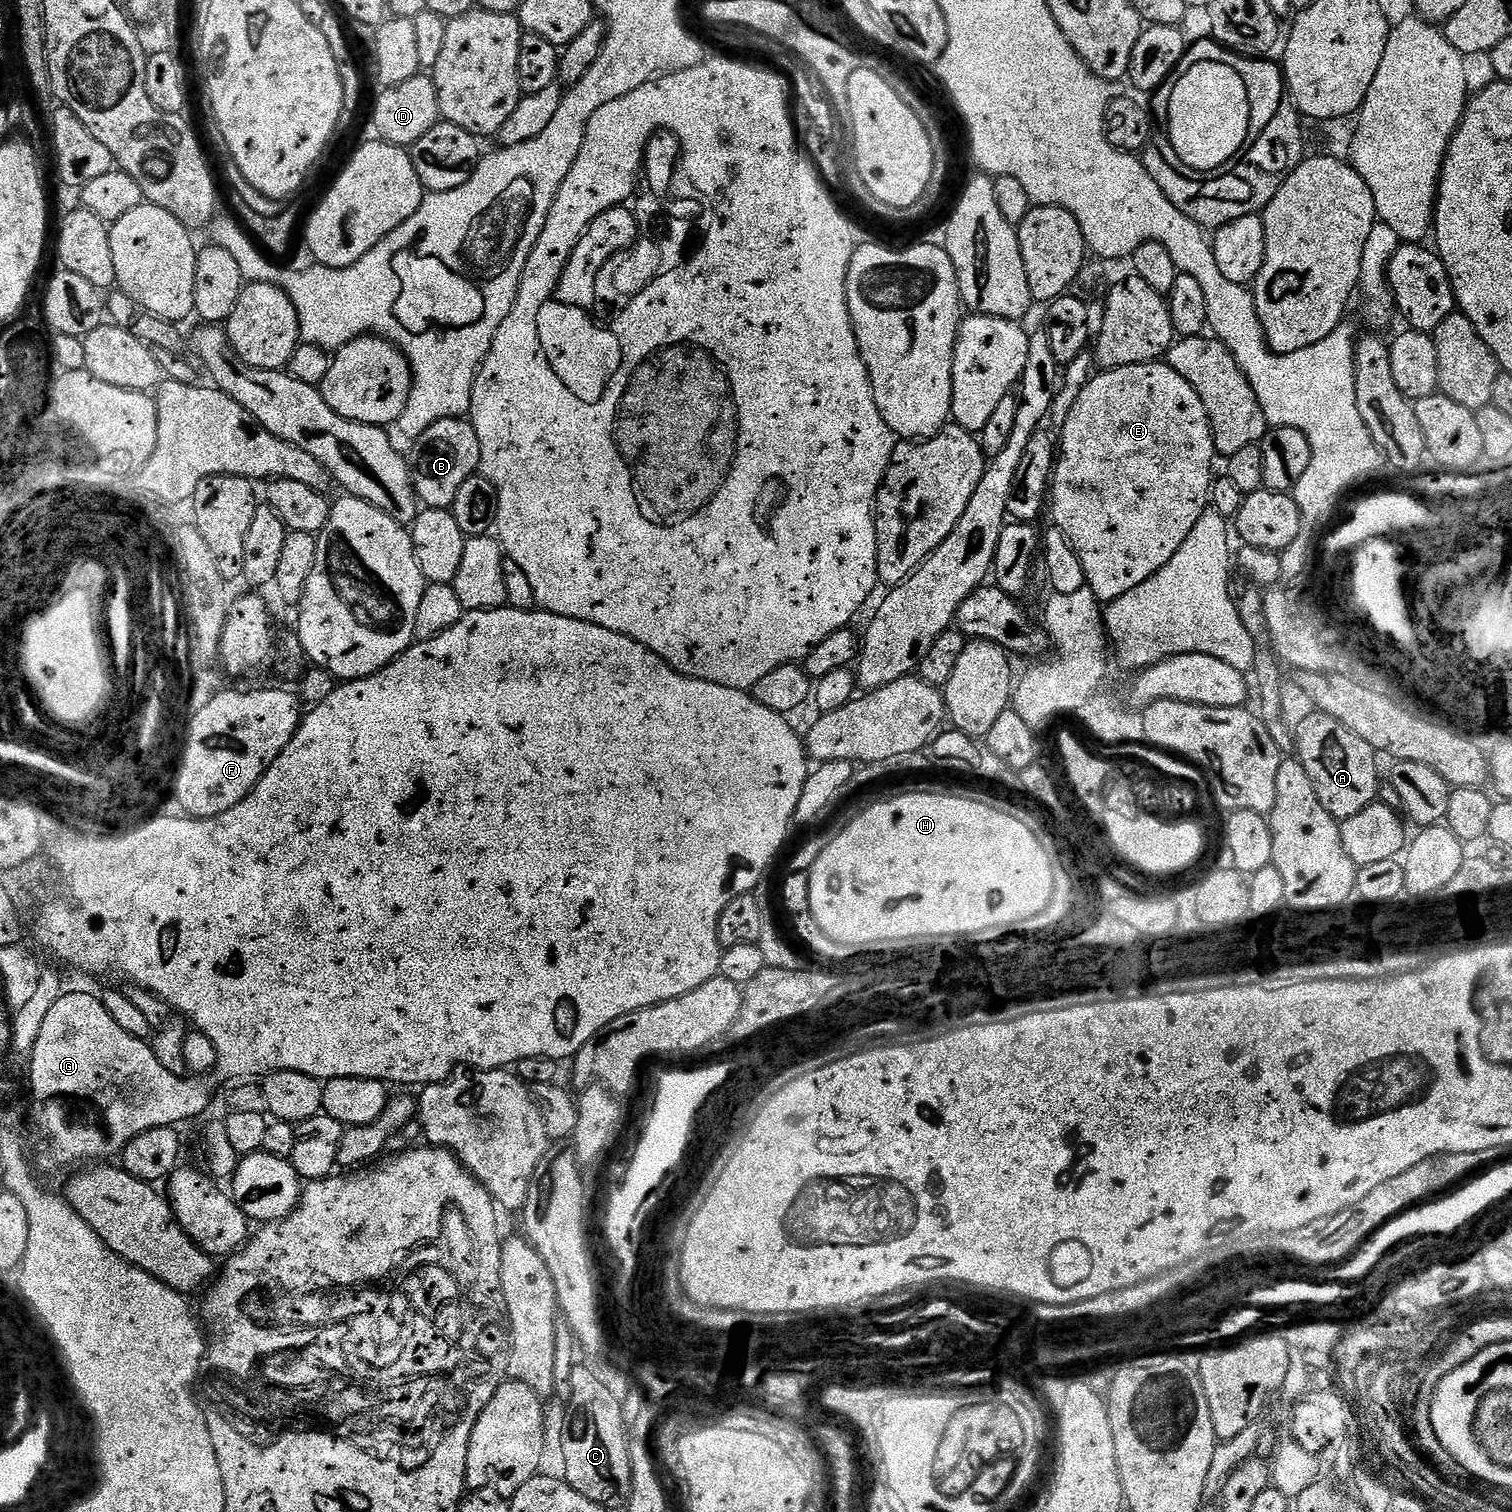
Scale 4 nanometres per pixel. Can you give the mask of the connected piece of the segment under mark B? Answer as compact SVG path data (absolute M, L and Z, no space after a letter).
M464 418L439 420L418 438L416 464L411 465L412 485L416 499L424 508L451 509L458 489L466 478L477 475L480 470L480 445L474 426Z

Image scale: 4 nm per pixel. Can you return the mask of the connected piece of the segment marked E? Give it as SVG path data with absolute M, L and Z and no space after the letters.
M1167 362L1109 368L1093 375L1082 394L1078 394L1070 410L1070 418L1066 418L1058 436L1058 459L1050 489L1050 516L1052 512L1051 523L1060 528L1062 534L1066 534L1070 546L1074 546L1074 554L1078 554L1082 562L1082 570L1086 570L1086 587L1096 595L1097 600L1107 602L1134 590L1134 586L1142 586L1142 582L1162 570L1162 566L1166 566L1166 562L1170 562L1170 558L1178 554L1178 546L1186 542L1186 537L1190 535L1190 530L1194 530L1198 518L1202 518L1202 514L1209 511L1214 479L1212 463L1215 460L1218 460L1218 453L1214 446L1206 406L1202 406L1202 398L1198 398L1194 386L1190 386L1190 382L1186 382L1186 378L1182 378L1182 374L1174 371Z

